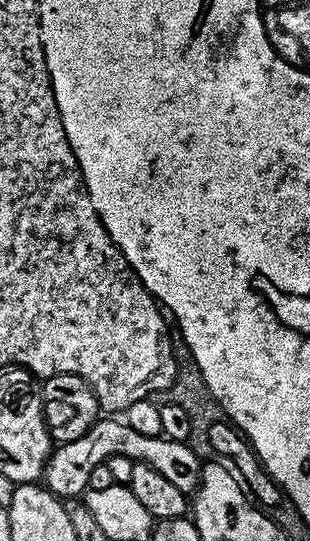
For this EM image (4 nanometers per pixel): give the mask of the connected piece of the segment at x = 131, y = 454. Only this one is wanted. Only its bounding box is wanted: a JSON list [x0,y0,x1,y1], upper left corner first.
[43,419,203,499]

